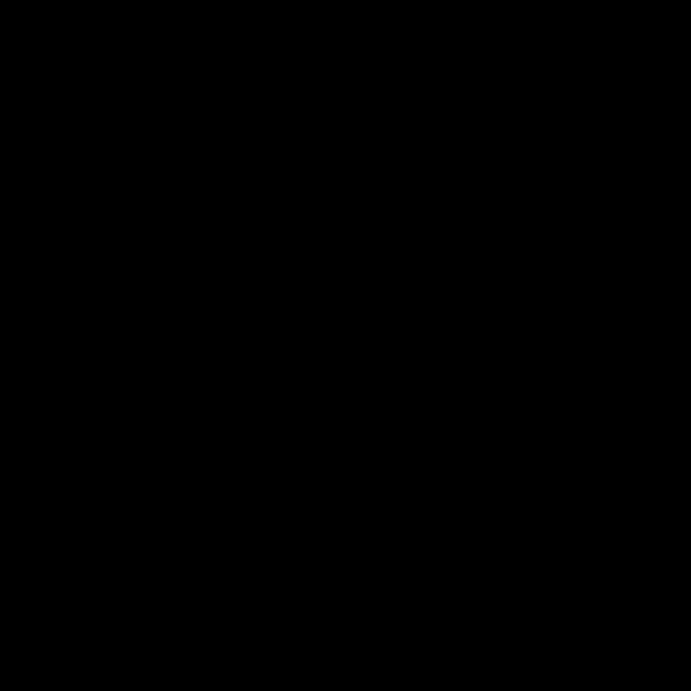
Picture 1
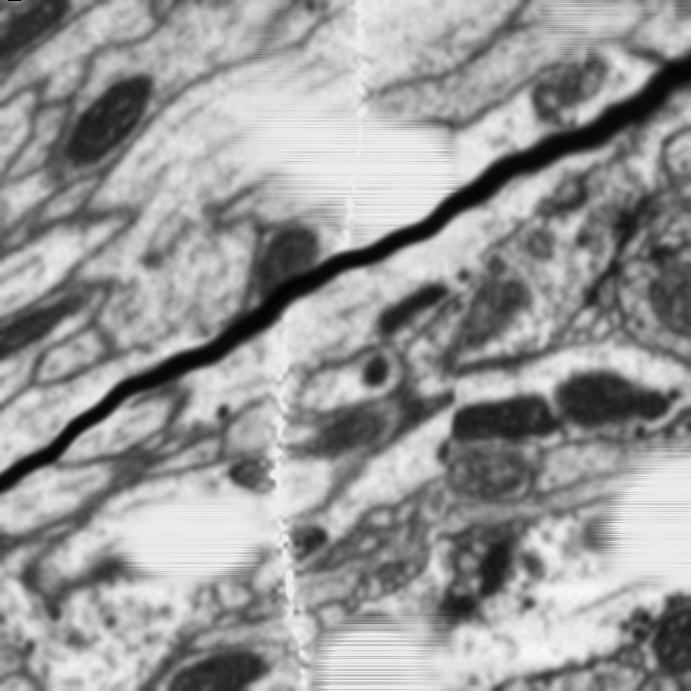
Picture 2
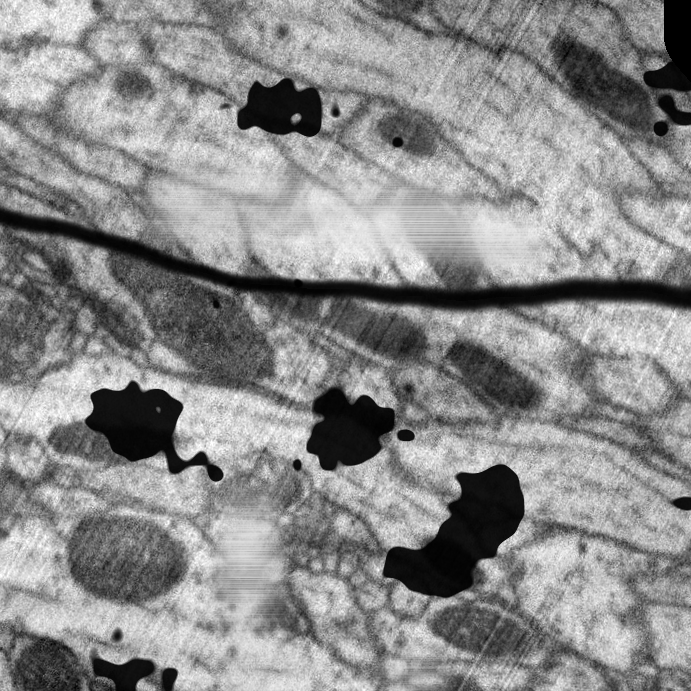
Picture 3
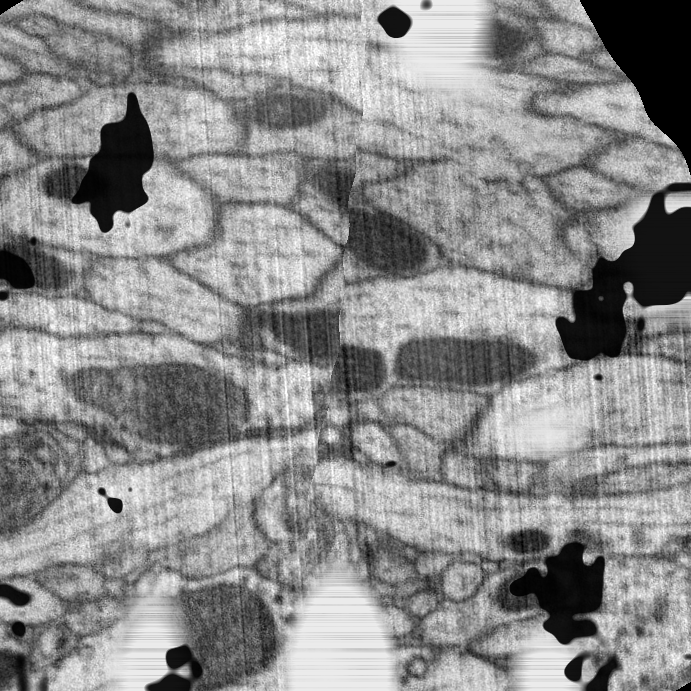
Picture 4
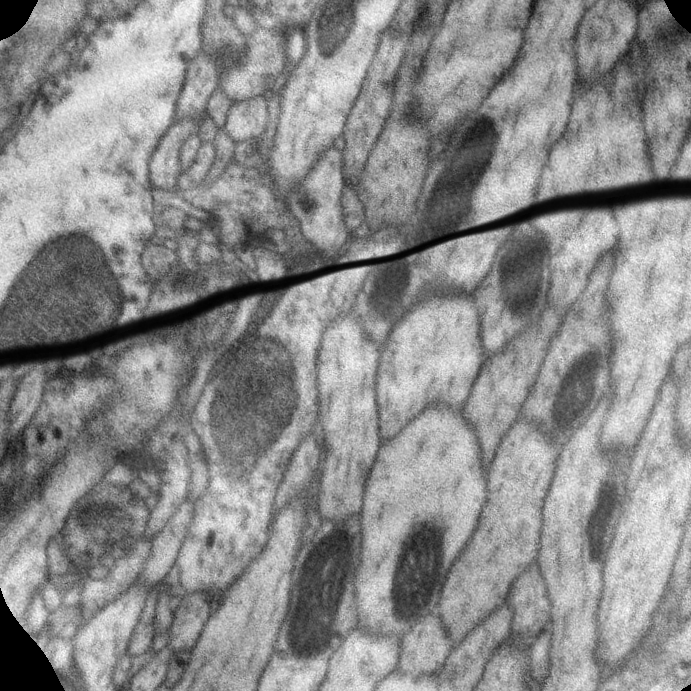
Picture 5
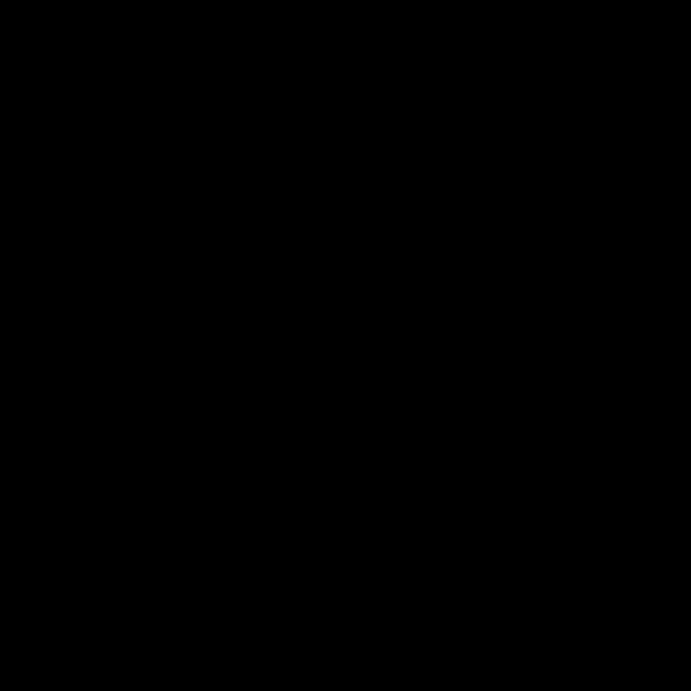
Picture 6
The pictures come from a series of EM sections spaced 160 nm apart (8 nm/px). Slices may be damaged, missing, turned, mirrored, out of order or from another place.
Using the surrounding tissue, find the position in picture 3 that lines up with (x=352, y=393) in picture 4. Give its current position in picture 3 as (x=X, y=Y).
(x=394, y=358)

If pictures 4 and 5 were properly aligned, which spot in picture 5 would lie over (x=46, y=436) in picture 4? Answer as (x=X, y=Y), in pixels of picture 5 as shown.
(x=163, y=515)

